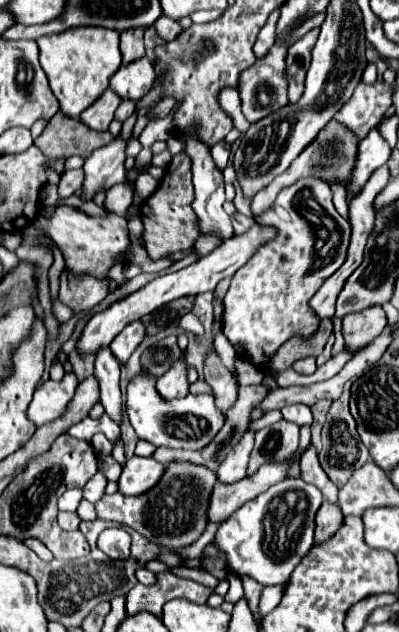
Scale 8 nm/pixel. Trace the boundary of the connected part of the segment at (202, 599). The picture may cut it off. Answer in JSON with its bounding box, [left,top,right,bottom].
[126,572,212,616]

